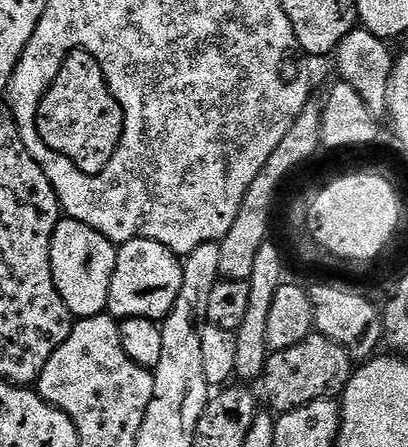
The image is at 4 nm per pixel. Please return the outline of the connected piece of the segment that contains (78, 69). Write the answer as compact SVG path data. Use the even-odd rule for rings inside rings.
M76 50L63 56L59 71L42 98L34 126L45 146L73 161L84 172L98 173L103 166L104 157L121 137L121 109L109 93L101 69L86 53Z

